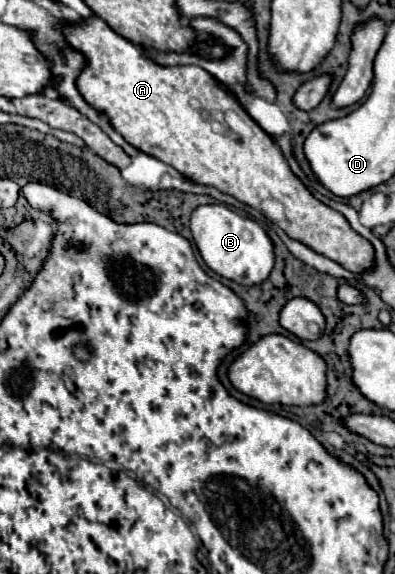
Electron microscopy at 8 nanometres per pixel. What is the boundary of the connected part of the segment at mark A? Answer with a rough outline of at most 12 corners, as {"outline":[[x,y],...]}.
{"outline":[[101,18],[65,28],[79,92],[131,146],[353,274],[373,244],[313,198],[203,68]]}

